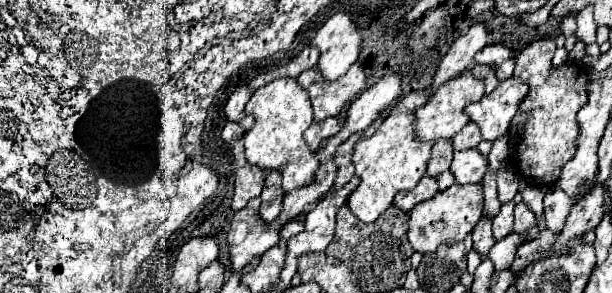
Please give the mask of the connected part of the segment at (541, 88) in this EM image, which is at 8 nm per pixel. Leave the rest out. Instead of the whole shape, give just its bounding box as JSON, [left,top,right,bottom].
[512,40,588,186]

